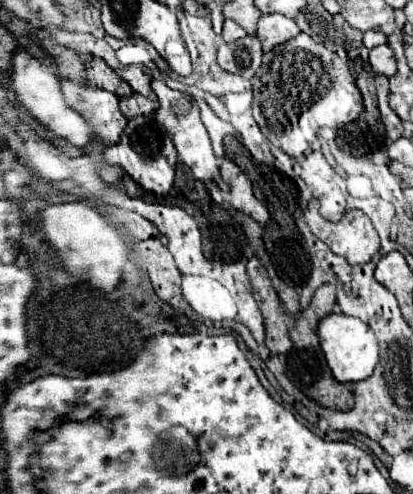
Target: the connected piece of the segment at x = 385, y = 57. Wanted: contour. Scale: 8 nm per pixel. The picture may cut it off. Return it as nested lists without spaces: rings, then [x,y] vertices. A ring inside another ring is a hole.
[[[388,44],[376,46],[370,50],[370,64],[372,64],[374,74],[382,74],[386,78],[396,74],[396,56]]]

